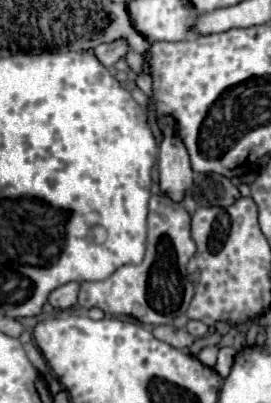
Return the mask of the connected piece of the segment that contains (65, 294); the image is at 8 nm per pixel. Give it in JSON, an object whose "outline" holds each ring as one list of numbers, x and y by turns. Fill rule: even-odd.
{"outline":[[78,282,62,284,62,286,58,286,58,288,50,294,48,302,50,302,54,308,62,308,62,310,72,308,72,306,76,304,76,298,78,298,78,288,80,288]]}

